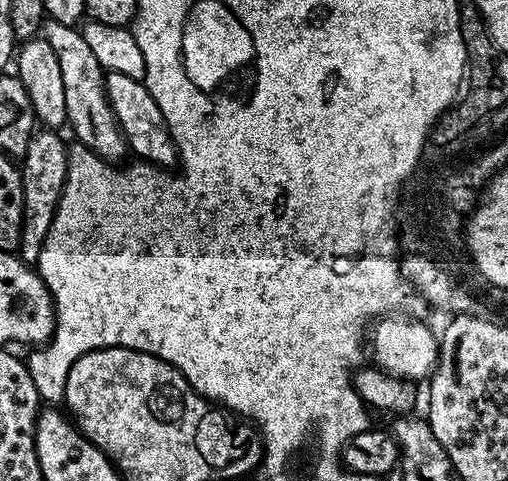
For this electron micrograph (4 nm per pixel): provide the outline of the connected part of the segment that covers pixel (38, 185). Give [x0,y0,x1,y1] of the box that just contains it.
[17,128,68,264]

